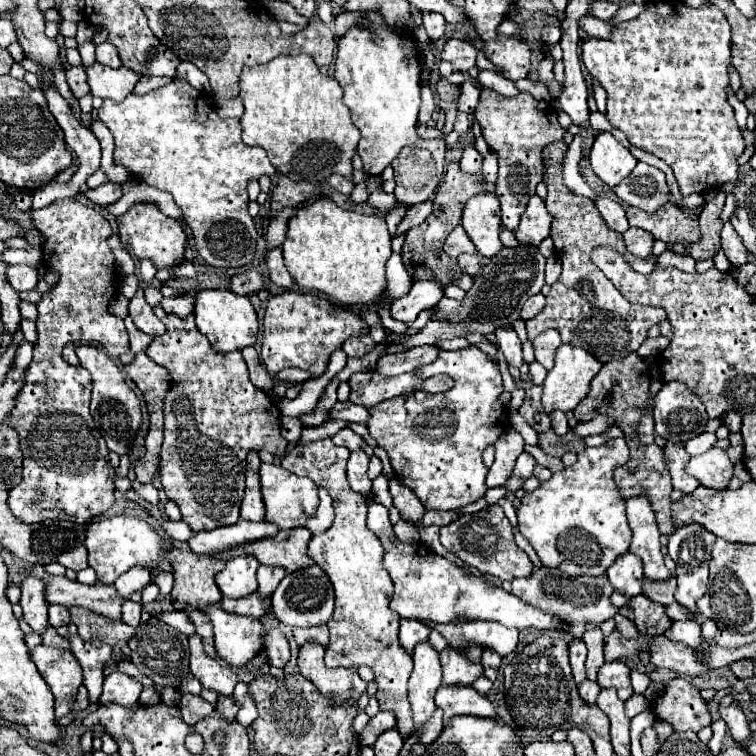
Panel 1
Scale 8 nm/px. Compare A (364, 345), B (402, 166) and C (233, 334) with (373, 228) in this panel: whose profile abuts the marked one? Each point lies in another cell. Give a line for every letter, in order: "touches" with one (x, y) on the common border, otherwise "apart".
A: apart
B: apart
C: apart

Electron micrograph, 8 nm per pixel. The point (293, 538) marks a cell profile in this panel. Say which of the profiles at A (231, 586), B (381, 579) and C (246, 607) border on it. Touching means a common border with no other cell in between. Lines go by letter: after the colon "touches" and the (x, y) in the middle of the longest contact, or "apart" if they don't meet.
A: touches (248, 554)
B: touches (307, 551)
C: apart

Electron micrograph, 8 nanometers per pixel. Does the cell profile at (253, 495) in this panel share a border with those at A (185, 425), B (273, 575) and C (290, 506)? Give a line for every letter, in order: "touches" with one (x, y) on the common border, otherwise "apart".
A: touches (245, 481)
B: apart
C: touches (261, 492)

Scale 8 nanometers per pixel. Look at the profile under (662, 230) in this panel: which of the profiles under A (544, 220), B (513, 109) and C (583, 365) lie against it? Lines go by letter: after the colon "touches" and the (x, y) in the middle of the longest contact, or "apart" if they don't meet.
A: apart
B: apart
C: apart

